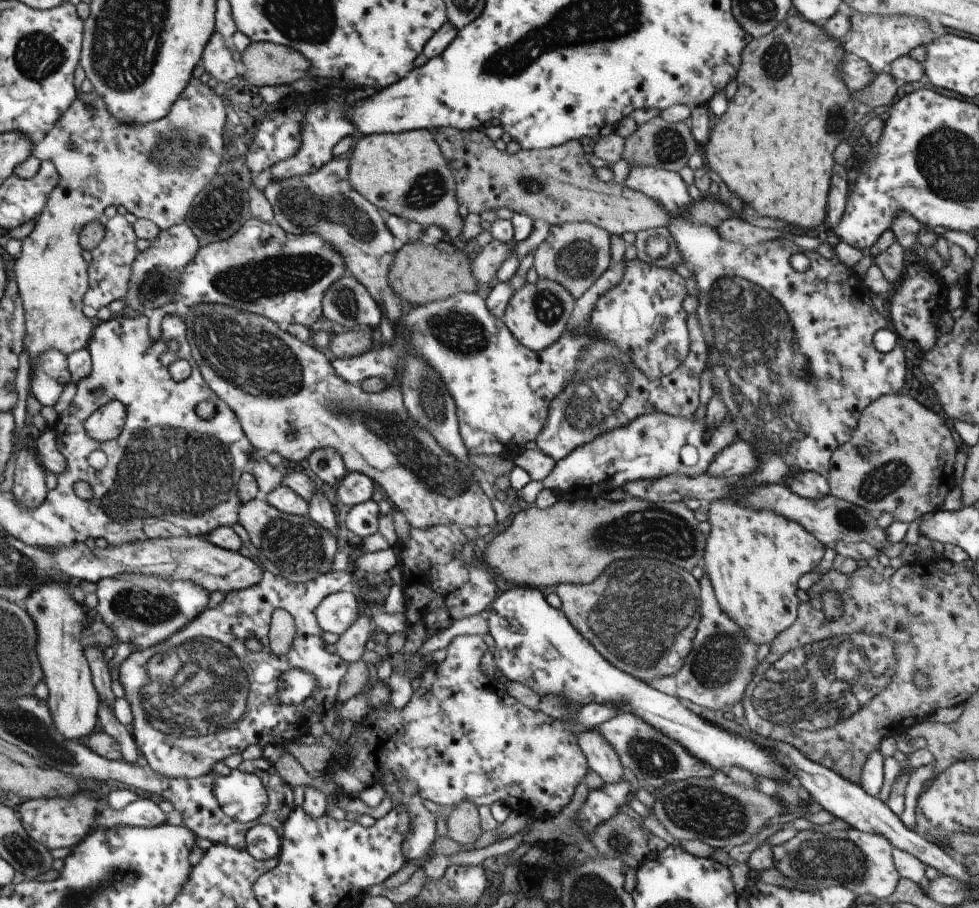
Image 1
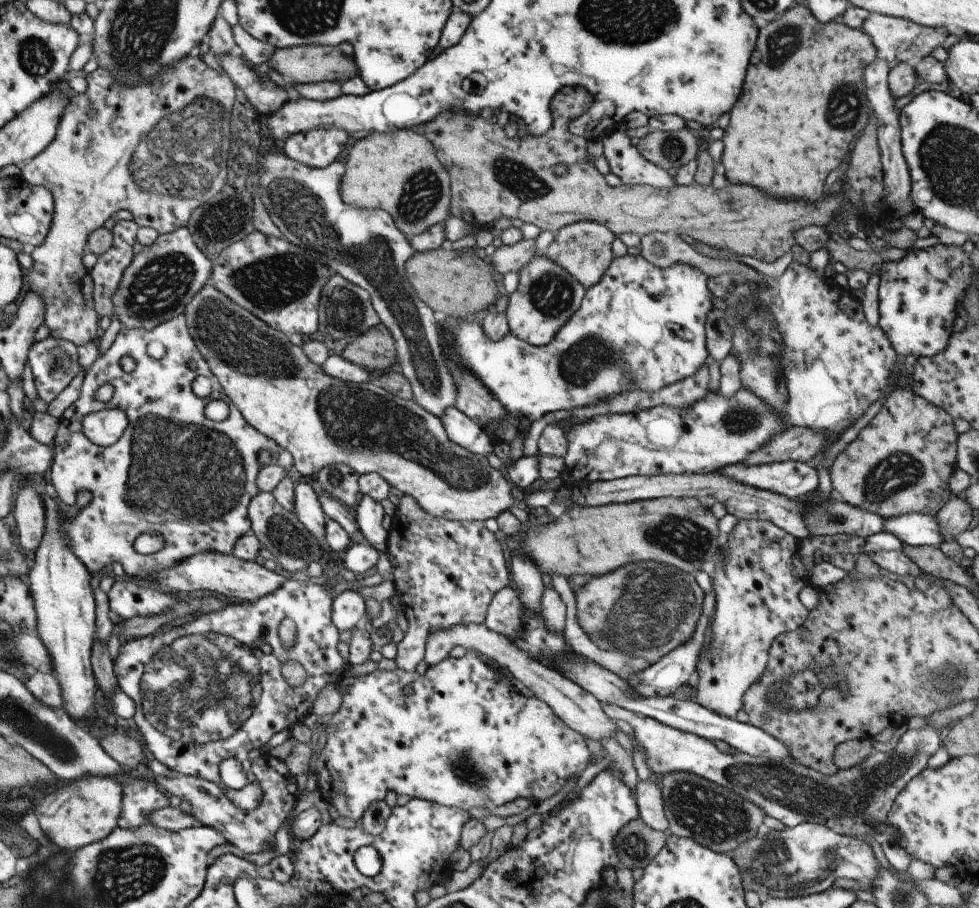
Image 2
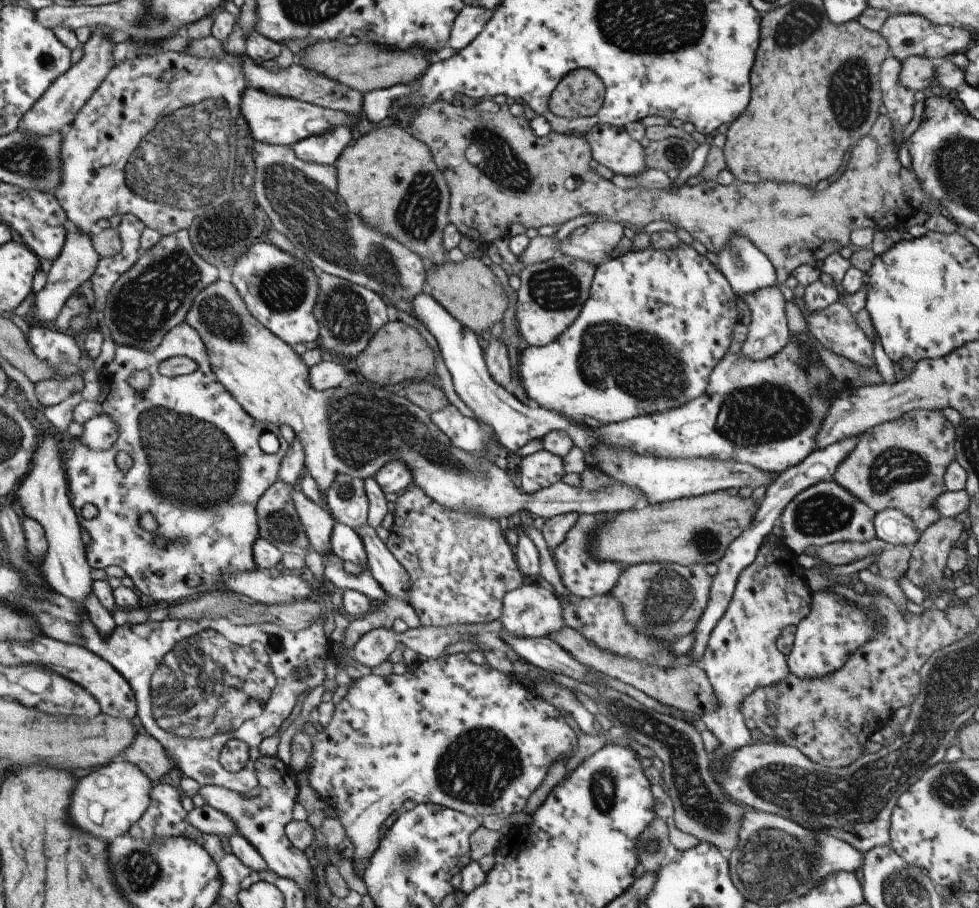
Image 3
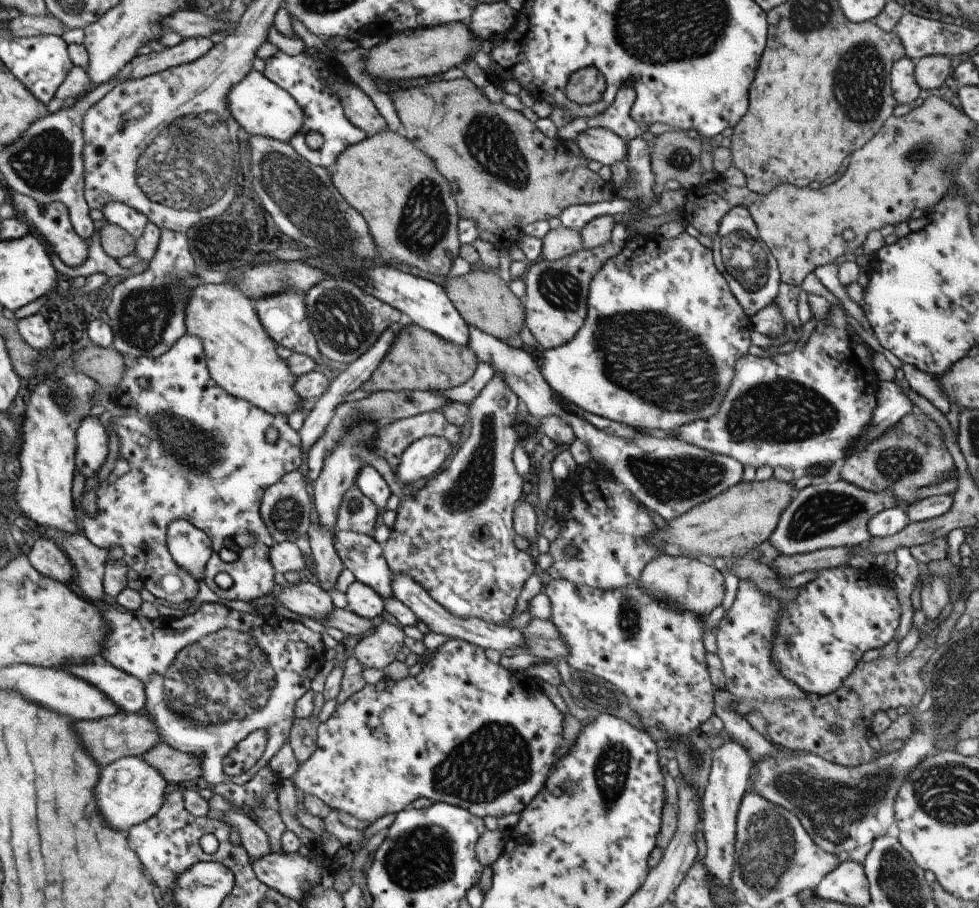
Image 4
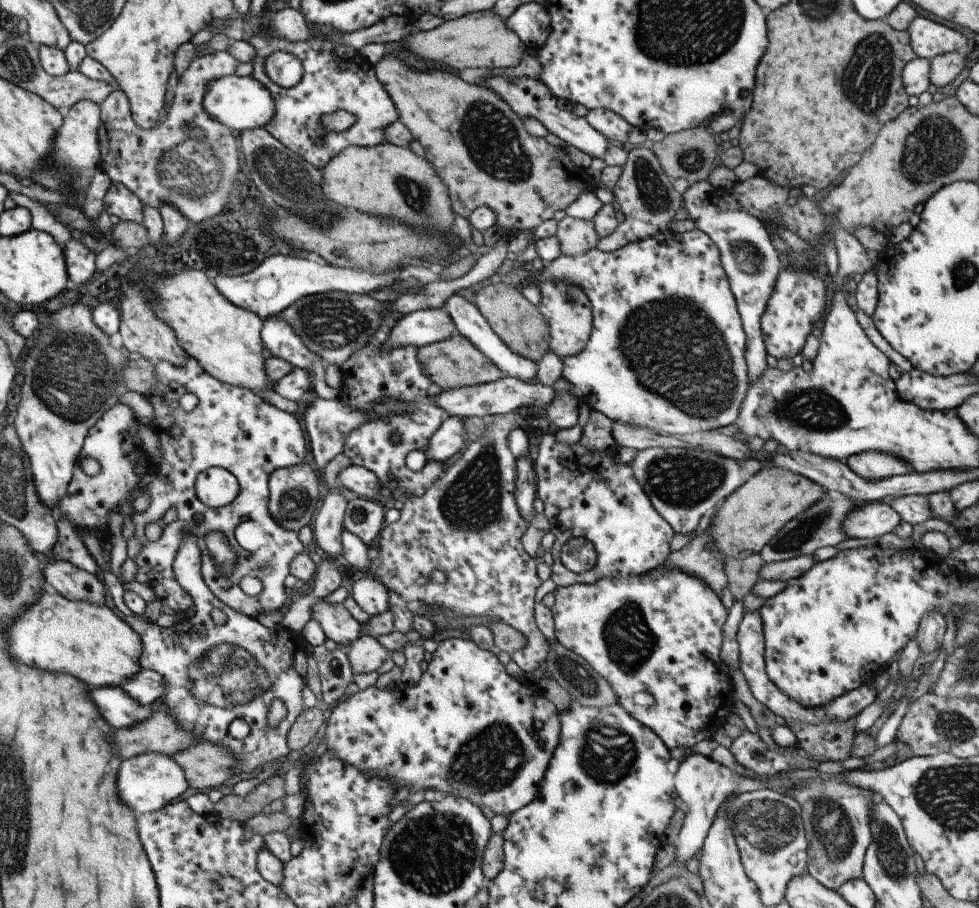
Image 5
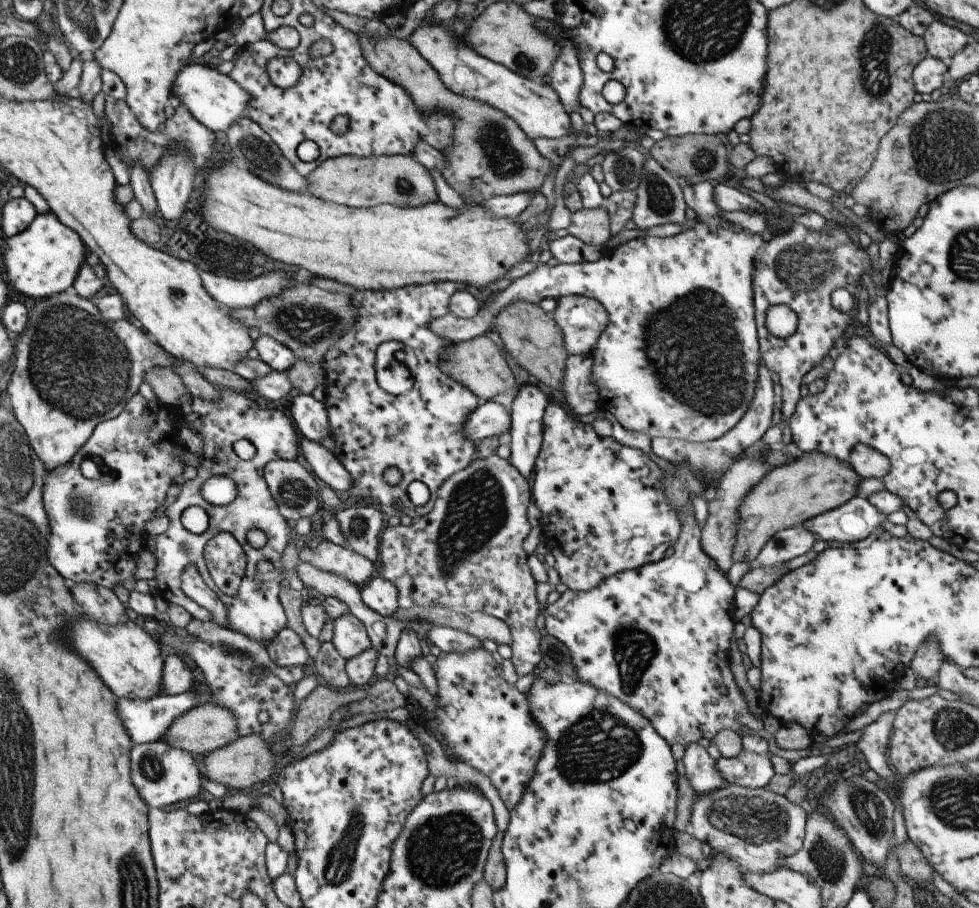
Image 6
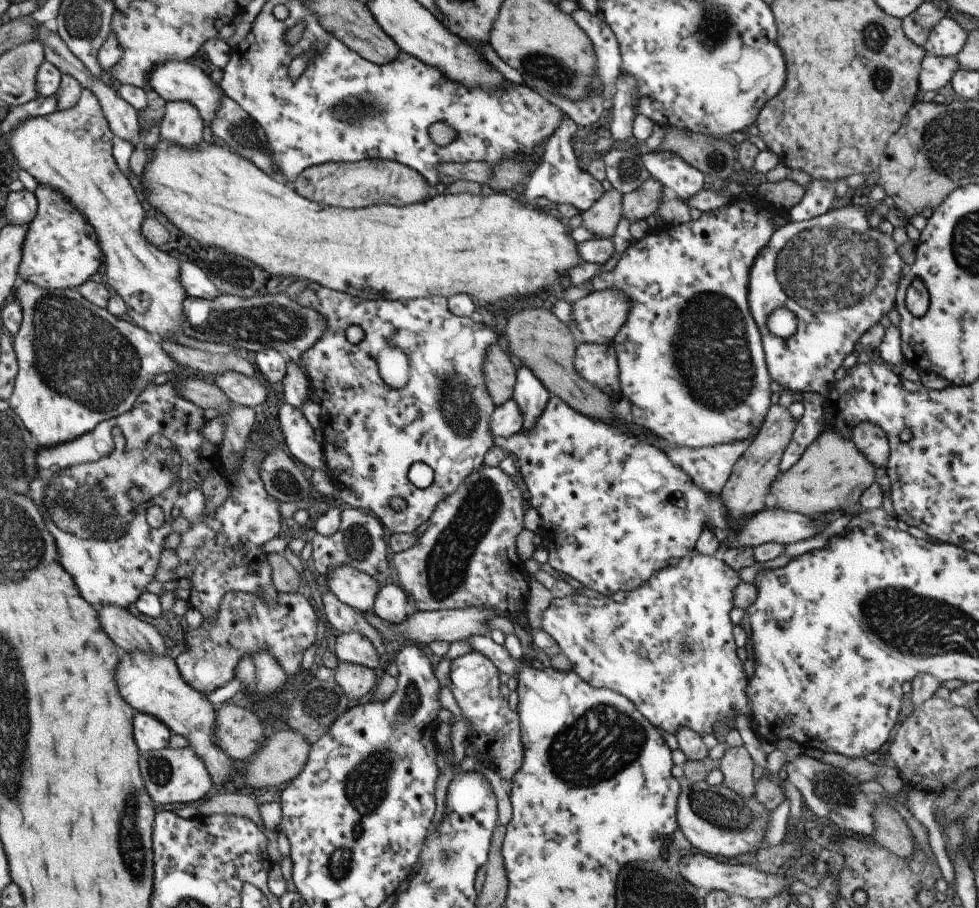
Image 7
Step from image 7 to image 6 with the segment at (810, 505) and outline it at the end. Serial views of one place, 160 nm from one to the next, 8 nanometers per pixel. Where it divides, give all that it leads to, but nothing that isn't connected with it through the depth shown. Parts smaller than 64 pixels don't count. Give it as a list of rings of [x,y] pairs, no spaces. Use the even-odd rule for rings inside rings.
[[[820,452],[799,453],[788,463],[773,466],[749,489],[739,505],[740,519],[731,551],[732,562],[753,562],[760,548],[777,531],[797,527],[808,518],[845,504],[857,496],[860,480],[850,466],[844,466],[835,457]]]

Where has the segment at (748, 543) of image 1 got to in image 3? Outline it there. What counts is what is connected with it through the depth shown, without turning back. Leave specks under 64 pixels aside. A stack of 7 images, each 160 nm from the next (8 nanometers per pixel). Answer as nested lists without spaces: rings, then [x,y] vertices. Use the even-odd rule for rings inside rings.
[[[764,540],[754,562],[739,572],[731,601],[709,634],[699,668],[717,698],[717,706],[699,718],[702,728],[711,732],[719,742],[709,754],[712,755],[710,770],[715,775],[724,772],[728,759],[737,748],[751,745],[754,741],[754,733],[745,727],[739,710],[743,698],[757,688],[787,678],[786,656],[775,648],[775,640],[785,628],[796,627],[809,614],[812,595],[796,556],[785,546],[769,545]]]

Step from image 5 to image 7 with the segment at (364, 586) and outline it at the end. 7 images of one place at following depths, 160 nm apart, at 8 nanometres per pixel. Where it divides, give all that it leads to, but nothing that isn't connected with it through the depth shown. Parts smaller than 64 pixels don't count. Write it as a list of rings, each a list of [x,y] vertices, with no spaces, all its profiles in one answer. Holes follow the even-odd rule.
[[[393,584],[382,586],[375,595],[372,612],[388,625],[403,622],[409,615],[405,591]]]

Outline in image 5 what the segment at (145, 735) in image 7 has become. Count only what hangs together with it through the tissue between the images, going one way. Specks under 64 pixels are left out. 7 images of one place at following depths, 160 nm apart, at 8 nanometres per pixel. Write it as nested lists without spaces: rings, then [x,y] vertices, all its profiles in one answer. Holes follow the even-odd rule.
[[[121,687],[93,688],[91,694],[95,706],[99,706],[99,714],[105,716],[105,722],[111,728],[128,729],[143,722],[158,707],[139,704]]]

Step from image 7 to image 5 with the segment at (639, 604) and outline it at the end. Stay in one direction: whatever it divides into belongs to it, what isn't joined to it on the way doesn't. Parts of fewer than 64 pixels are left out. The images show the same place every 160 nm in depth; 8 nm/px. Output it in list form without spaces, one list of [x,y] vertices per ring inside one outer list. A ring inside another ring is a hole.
[[[680,447],[639,449],[636,450],[636,455],[629,466],[635,480],[645,490],[651,506],[669,523],[674,534],[692,535],[699,524],[699,518],[703,514],[711,514],[713,507],[721,504],[741,483],[738,463],[701,449]],[[571,537],[560,548],[559,561],[572,573],[585,573],[594,568],[596,552],[589,540]],[[665,565],[656,566],[652,571],[629,576],[604,576],[598,578],[591,584],[577,583],[565,587],[555,587],[554,601],[550,611],[553,619],[554,638],[566,649],[580,656],[587,664],[611,687],[616,696],[616,702],[621,708],[654,732],[661,742],[670,750],[671,748],[689,748],[700,740],[710,740],[713,733],[719,727],[727,725],[726,718],[732,712],[732,705],[735,701],[731,687],[729,687],[728,668],[719,657],[721,646],[721,626],[725,622],[727,611],[721,603],[718,594],[699,577],[687,574],[685,571]]]

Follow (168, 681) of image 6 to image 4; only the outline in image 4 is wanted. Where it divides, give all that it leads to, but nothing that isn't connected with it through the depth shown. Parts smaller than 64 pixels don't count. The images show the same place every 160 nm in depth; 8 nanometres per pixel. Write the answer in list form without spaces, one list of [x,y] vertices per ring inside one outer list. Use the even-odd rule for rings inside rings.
[[[100,659],[73,665],[67,670],[98,688],[103,696],[115,704],[119,712],[143,712],[144,684],[136,676]]]

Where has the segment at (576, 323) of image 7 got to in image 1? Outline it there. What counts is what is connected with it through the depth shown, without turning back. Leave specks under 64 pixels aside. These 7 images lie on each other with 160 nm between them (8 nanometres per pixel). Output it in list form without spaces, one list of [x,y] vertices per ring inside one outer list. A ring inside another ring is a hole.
[[[538,278],[534,283],[523,284],[512,292],[501,320],[515,340],[532,351],[540,351],[555,342],[565,330],[574,298],[558,282]]]

